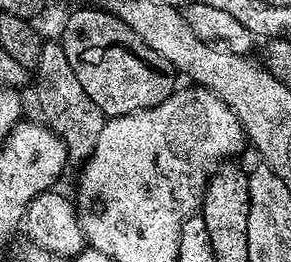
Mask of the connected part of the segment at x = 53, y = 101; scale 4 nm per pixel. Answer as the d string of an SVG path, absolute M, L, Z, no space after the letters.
M42 42L39 65L35 68L35 83L37 79L37 107L41 110L40 118L63 141L69 151L70 160L84 161L99 142L99 133L103 133L106 116L83 93L83 85L79 85L79 77L75 77L75 69L71 69L71 61L63 53L60 42Z

